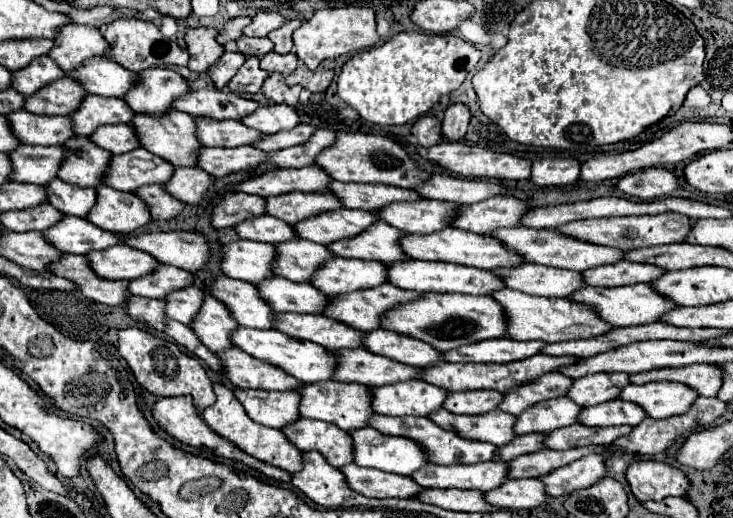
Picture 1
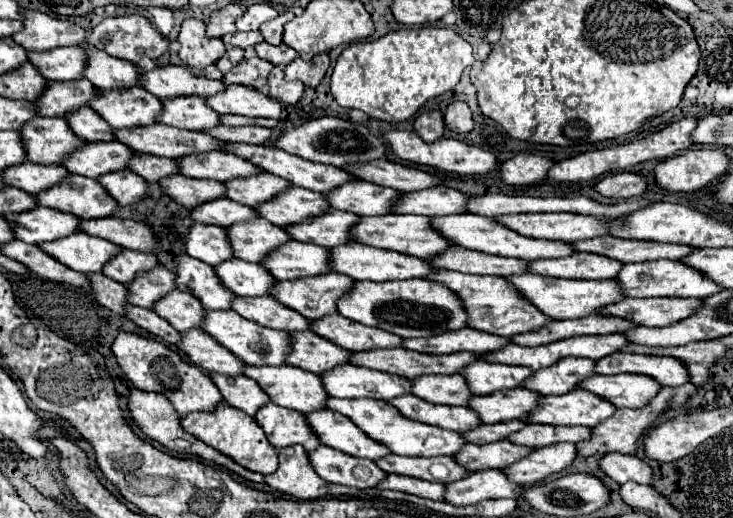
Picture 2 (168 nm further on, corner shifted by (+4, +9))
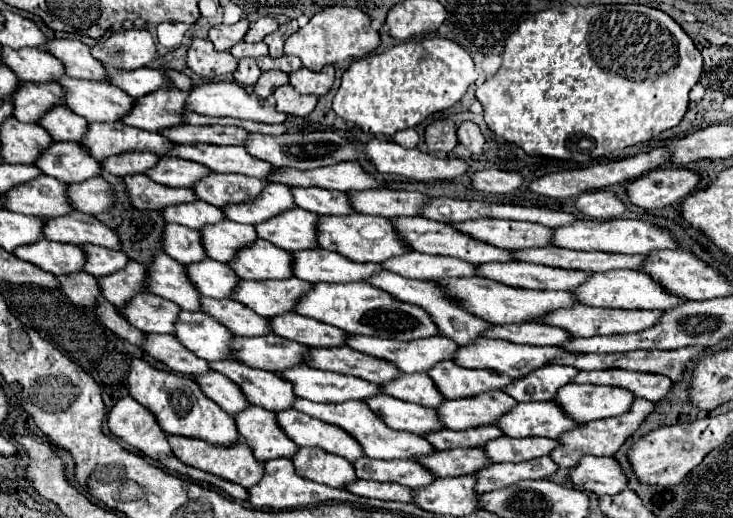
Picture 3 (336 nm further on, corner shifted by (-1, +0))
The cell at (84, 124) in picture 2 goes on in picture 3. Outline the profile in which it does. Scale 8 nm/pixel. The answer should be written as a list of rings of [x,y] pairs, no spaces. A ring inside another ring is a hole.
[[[65,105],[53,107],[47,115],[43,115],[39,125],[45,127],[55,141],[71,141],[71,143],[81,143],[89,127],[89,123],[83,117],[75,115]]]

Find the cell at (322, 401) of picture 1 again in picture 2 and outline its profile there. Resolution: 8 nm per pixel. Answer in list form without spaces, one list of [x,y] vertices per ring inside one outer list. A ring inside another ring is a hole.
[[[286,364],[246,366],[242,374],[256,380],[274,404],[304,414],[310,410],[322,410],[322,402],[328,398],[328,394],[322,392],[322,380],[318,374],[296,370]]]

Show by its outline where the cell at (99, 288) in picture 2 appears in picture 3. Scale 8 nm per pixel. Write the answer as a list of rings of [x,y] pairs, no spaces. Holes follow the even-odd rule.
[[[85,271],[73,275],[61,275],[59,283],[61,291],[79,307],[95,307],[97,299],[101,297],[97,279],[93,275],[87,275]]]

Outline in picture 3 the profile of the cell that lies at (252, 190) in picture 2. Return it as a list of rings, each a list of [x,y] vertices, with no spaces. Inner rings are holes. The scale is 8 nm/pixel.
[[[215,173],[209,175],[207,179],[199,181],[193,191],[201,201],[207,201],[217,207],[225,205],[239,205],[239,203],[249,203],[257,195],[261,195],[263,187],[267,187],[267,181],[261,179],[251,179],[247,175],[237,175],[237,173]]]

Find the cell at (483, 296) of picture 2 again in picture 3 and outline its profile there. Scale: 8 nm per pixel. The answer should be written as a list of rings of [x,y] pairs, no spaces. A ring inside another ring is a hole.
[[[381,271],[379,275],[373,275],[371,279],[367,279],[367,283],[391,293],[393,297],[397,297],[405,303],[415,303],[421,309],[425,309],[435,319],[439,333],[453,339],[459,345],[465,345],[465,343],[471,343],[471,341],[483,337],[483,331],[487,331],[487,327],[493,327],[493,323],[487,323],[485,319],[471,315],[465,307],[459,307],[459,303],[455,303],[455,299],[447,299],[447,291],[443,291],[443,287],[435,287],[433,281],[417,281],[417,279],[407,279],[407,277],[395,275],[391,271]]]

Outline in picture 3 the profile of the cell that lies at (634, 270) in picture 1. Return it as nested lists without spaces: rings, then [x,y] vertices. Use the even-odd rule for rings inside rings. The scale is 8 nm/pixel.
[[[513,261],[513,263],[483,263],[479,265],[479,275],[493,281],[507,283],[511,287],[573,291],[575,287],[579,287],[579,283],[587,281],[593,273]]]

